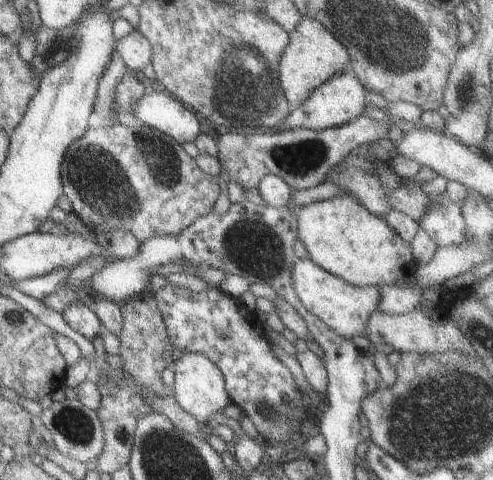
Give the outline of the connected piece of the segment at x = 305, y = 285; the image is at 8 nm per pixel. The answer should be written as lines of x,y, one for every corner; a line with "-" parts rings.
295,258
294,263
291,265
290,275
293,292
295,292
301,304
324,325
326,324
328,329
343,338
364,334
367,319
380,301
377,285
358,287
349,284
319,268
309,259

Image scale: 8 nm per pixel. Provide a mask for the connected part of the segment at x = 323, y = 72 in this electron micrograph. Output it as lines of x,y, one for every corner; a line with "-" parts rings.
301,16
295,28
288,34
287,46
278,60
277,77
280,89
290,108
303,102
314,88
328,78
343,73
350,66
350,58
341,43
319,21

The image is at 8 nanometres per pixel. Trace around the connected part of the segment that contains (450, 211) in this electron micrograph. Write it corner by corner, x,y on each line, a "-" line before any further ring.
443,194
427,196
430,206
417,221
418,228
424,230
437,247
458,245
466,238
466,226
462,220
460,206

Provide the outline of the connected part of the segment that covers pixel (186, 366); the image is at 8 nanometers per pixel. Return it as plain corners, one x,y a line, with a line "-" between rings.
181,353
179,358
171,364
174,372
173,384
168,389
172,393
175,402
185,411
188,412
201,425
216,423
224,417
224,410
227,404
231,404
229,395
224,387
223,375
219,369
199,353

